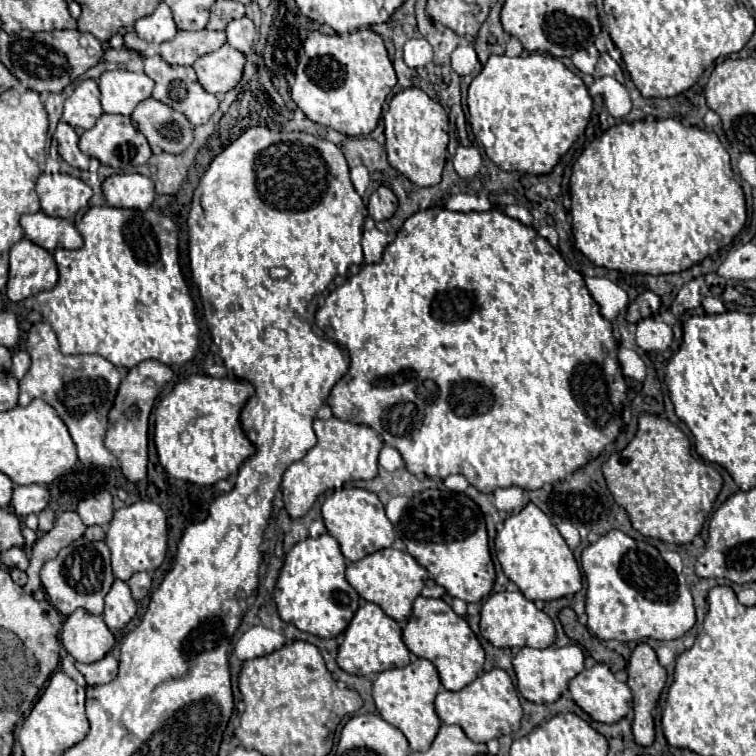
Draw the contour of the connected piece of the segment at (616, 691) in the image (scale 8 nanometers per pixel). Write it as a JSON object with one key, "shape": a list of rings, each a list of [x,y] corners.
{"shape":[[[604,663],[584,669],[570,681],[574,703],[594,721],[616,723],[632,709],[632,693],[620,683]]]}

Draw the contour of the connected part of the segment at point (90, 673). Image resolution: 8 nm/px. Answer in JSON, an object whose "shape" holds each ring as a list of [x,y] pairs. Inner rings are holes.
{"shape":[[[106,655],[104,659],[100,659],[96,663],[90,663],[90,665],[76,663],[76,669],[84,675],[84,679],[86,679],[86,683],[90,687],[92,685],[106,685],[106,683],[110,683],[110,681],[116,679],[118,661],[112,655]]]}

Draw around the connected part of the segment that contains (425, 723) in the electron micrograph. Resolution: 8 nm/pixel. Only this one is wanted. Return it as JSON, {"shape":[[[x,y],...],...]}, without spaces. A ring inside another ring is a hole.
{"shape":[[[416,659],[402,669],[382,671],[374,681],[372,697],[376,701],[376,709],[390,725],[398,727],[406,735],[412,751],[428,751],[440,729],[440,719],[434,711],[434,697],[438,689],[440,677],[428,659]]]}

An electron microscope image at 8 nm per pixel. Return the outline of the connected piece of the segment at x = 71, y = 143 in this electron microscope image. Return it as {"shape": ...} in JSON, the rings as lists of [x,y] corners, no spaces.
{"shape":[[[66,121],[58,123],[54,137],[58,141],[58,153],[68,165],[78,169],[88,169],[90,157],[78,149],[78,133]]]}

